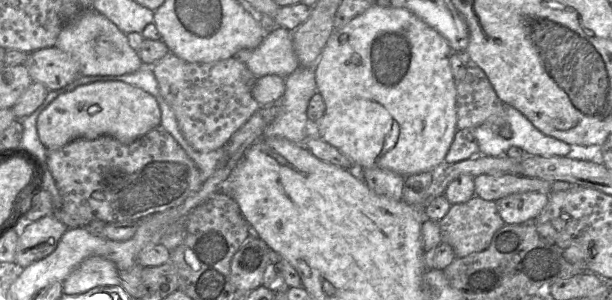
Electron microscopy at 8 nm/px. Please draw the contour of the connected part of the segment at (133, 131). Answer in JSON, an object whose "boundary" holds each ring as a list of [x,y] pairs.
{"boundary":[[[95,82],[59,95],[38,116],[36,129],[47,150],[65,146],[76,139],[93,140],[111,136],[130,144],[160,125],[161,113],[152,95],[134,85],[119,82]]]}

